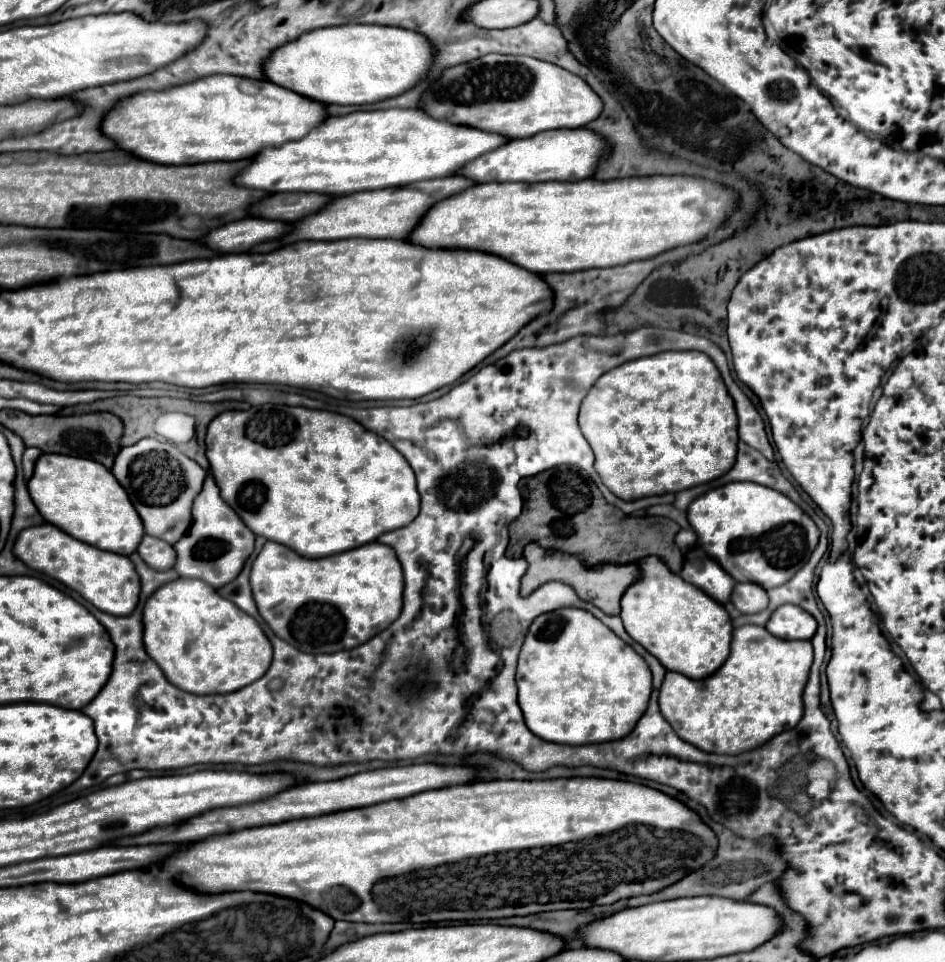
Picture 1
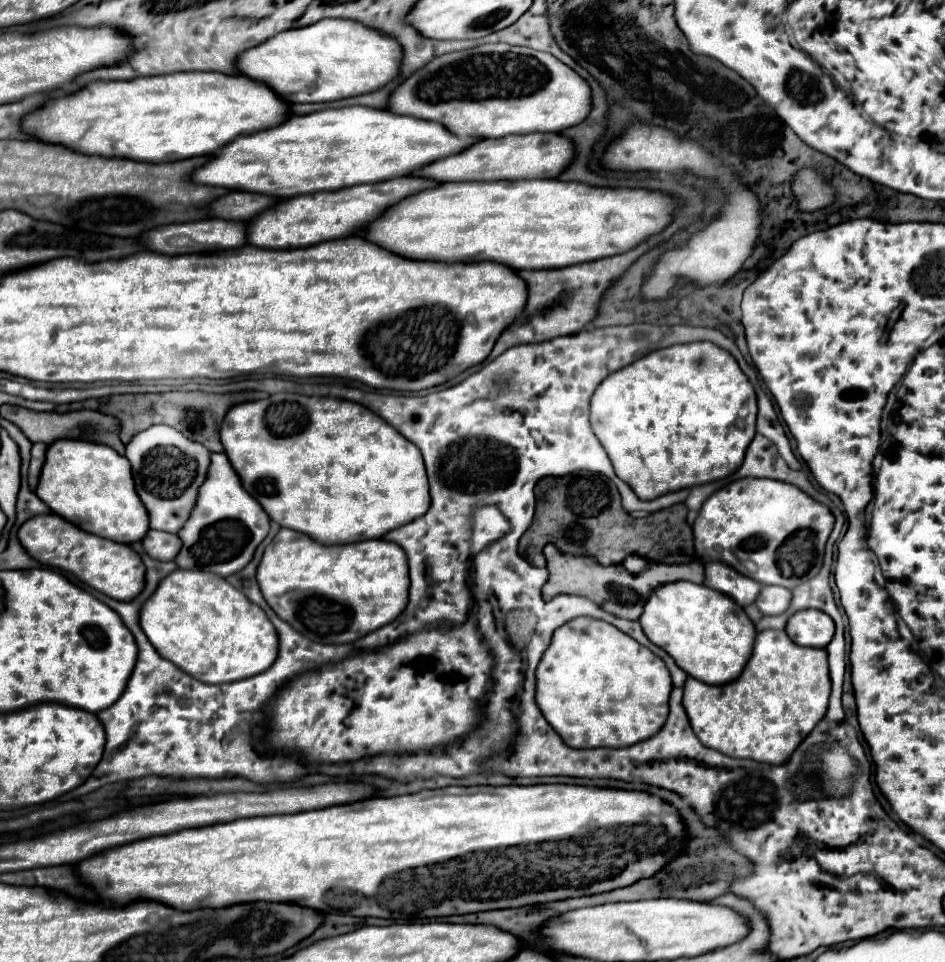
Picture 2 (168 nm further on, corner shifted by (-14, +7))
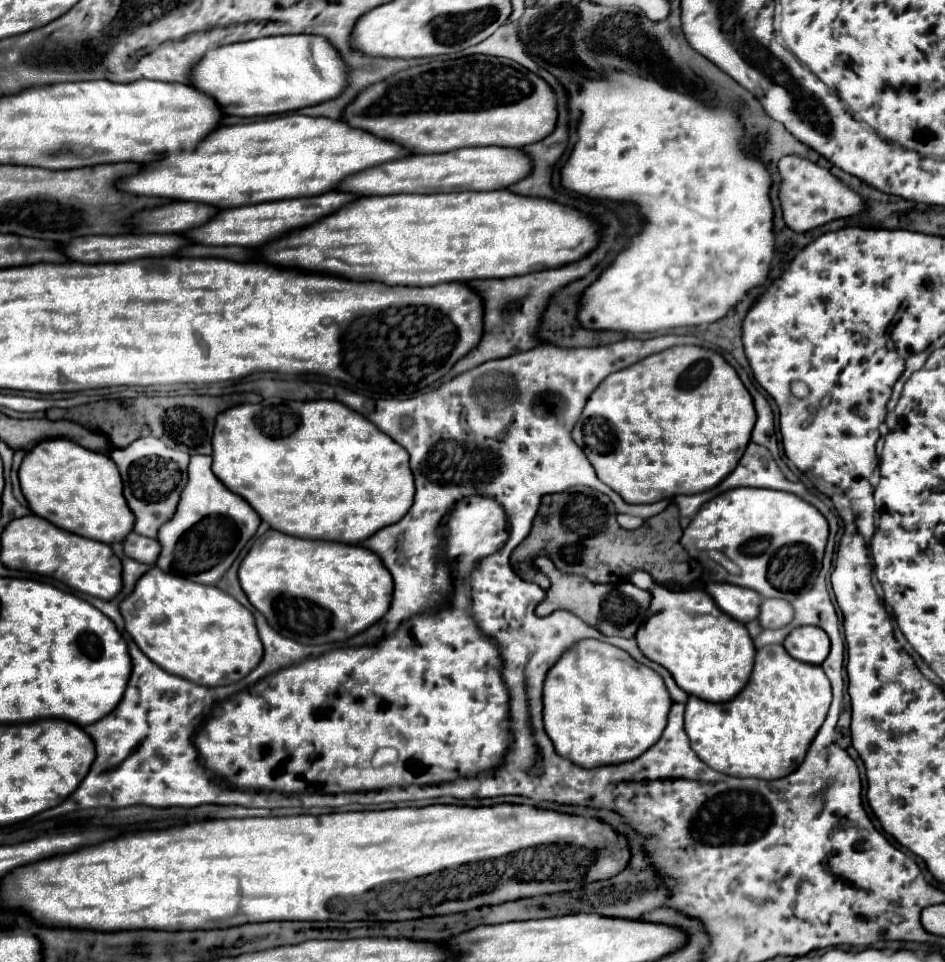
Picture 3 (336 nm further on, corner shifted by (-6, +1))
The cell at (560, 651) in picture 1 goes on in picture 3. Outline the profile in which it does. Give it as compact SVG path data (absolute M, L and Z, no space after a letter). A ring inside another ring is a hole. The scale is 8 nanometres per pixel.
M603 640L575 642L549 668L543 684L543 724L557 754L583 768L619 764L651 748L667 724L673 700L663 678Z

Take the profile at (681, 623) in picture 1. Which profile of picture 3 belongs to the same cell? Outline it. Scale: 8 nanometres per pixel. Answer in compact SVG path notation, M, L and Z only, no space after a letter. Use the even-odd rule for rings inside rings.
M661 588L661 598L653 600L649 606L651 616L635 634L643 654L665 666L677 686L687 694L709 702L731 700L747 684L747 678L753 670L755 646L747 628L729 614L723 614L705 590L671 592ZM653 600L657 604L653 604Z

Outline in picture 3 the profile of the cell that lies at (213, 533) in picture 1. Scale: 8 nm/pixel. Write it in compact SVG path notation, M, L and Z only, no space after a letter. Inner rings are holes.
M191 456L189 482L181 494L175 518L163 524L157 540L163 550L157 568L199 584L217 584L231 568L239 552L253 538L261 524L259 514L213 474L211 456Z

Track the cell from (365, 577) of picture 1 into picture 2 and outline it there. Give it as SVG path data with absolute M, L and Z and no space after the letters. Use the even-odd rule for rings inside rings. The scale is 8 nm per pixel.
M307 536L283 538L265 548L257 568L257 582L267 604L297 632L323 644L345 644L393 622L407 606L409 568L405 552L387 540L363 540L355 544L319 544Z

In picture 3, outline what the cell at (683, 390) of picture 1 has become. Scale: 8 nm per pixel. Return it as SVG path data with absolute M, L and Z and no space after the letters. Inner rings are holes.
M673 346L607 376L589 396L583 414L573 428L573 440L587 454L601 482L611 486L625 502L647 504L715 488L735 470L749 444L753 426L753 398L733 366L715 350Z

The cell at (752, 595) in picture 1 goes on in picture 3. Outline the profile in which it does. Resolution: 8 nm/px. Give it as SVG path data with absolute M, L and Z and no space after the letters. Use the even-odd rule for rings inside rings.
M765 598L759 608L759 622L763 628L781 628L793 618L791 604L781 598Z

